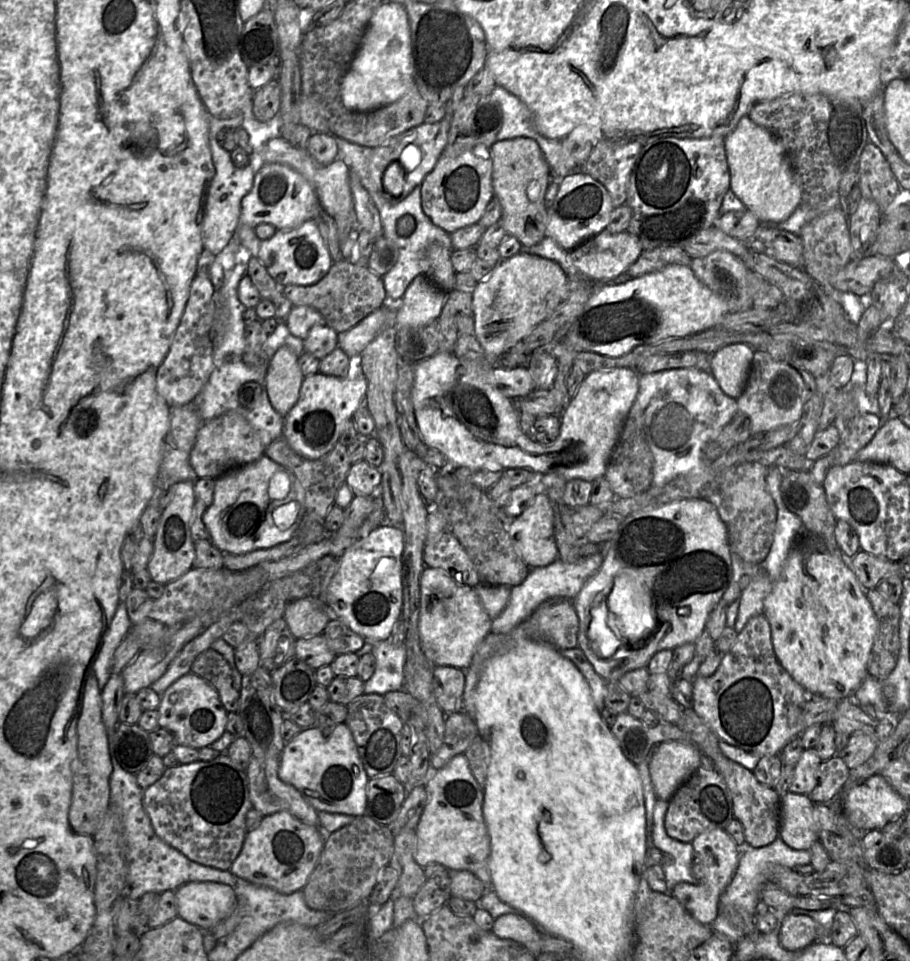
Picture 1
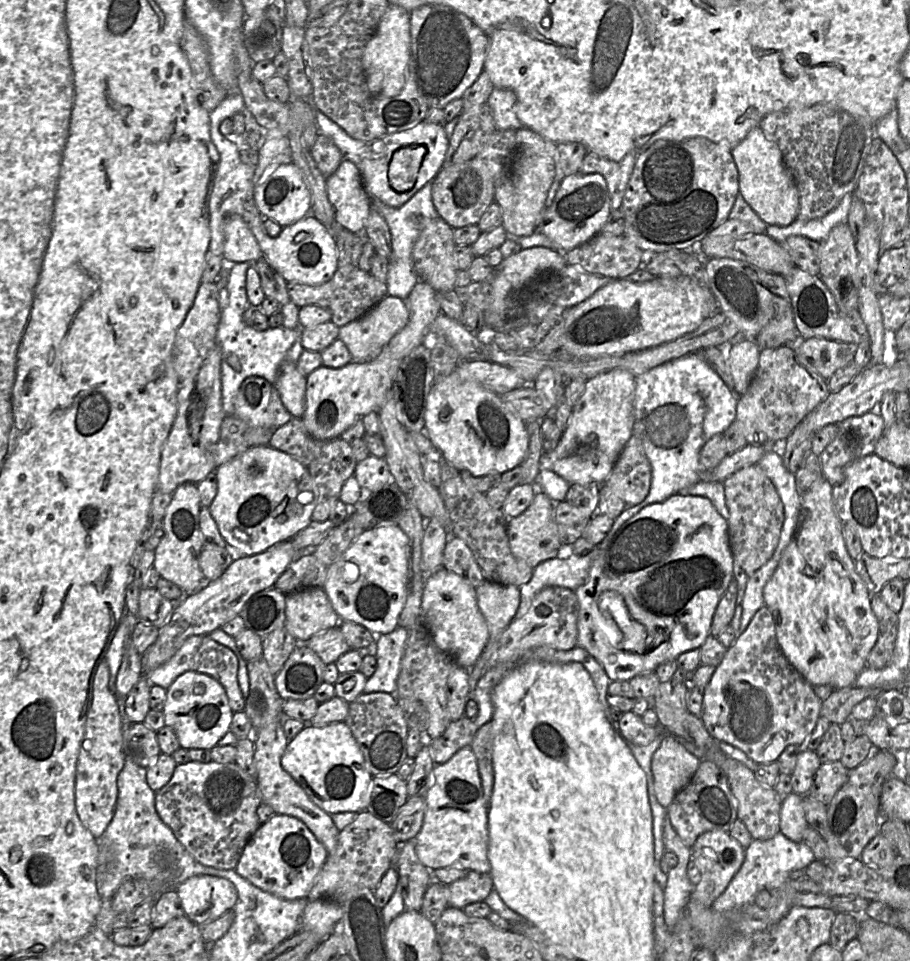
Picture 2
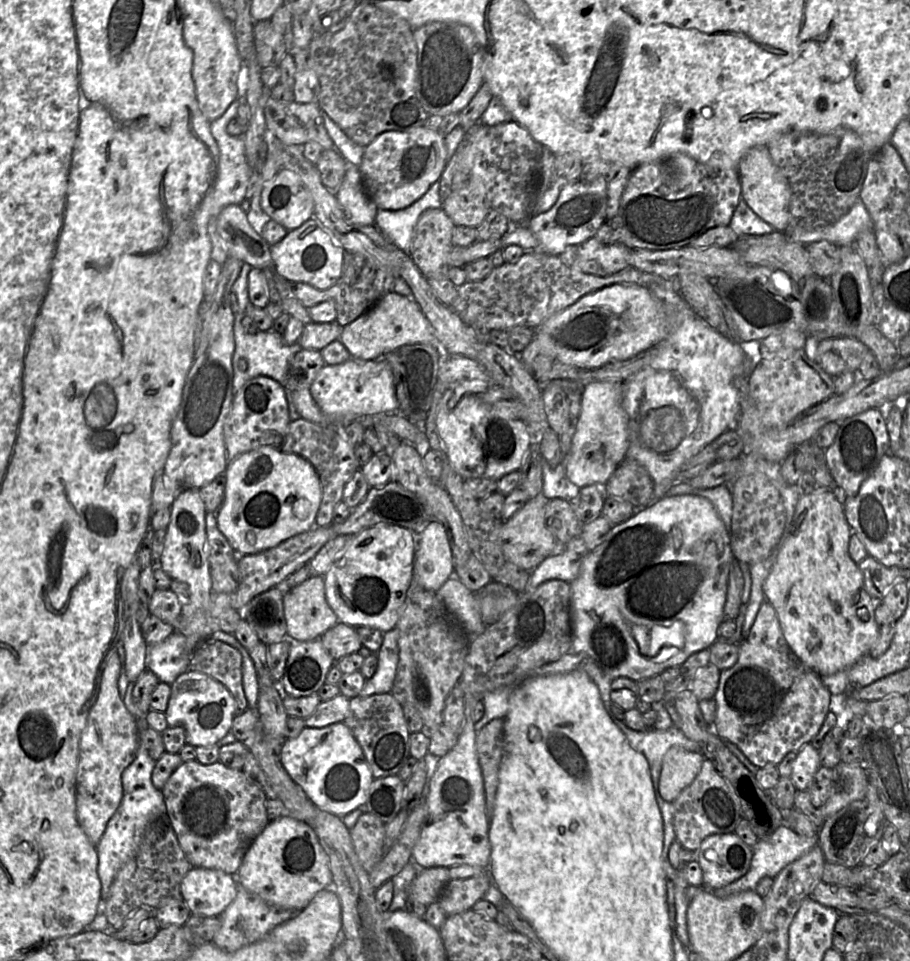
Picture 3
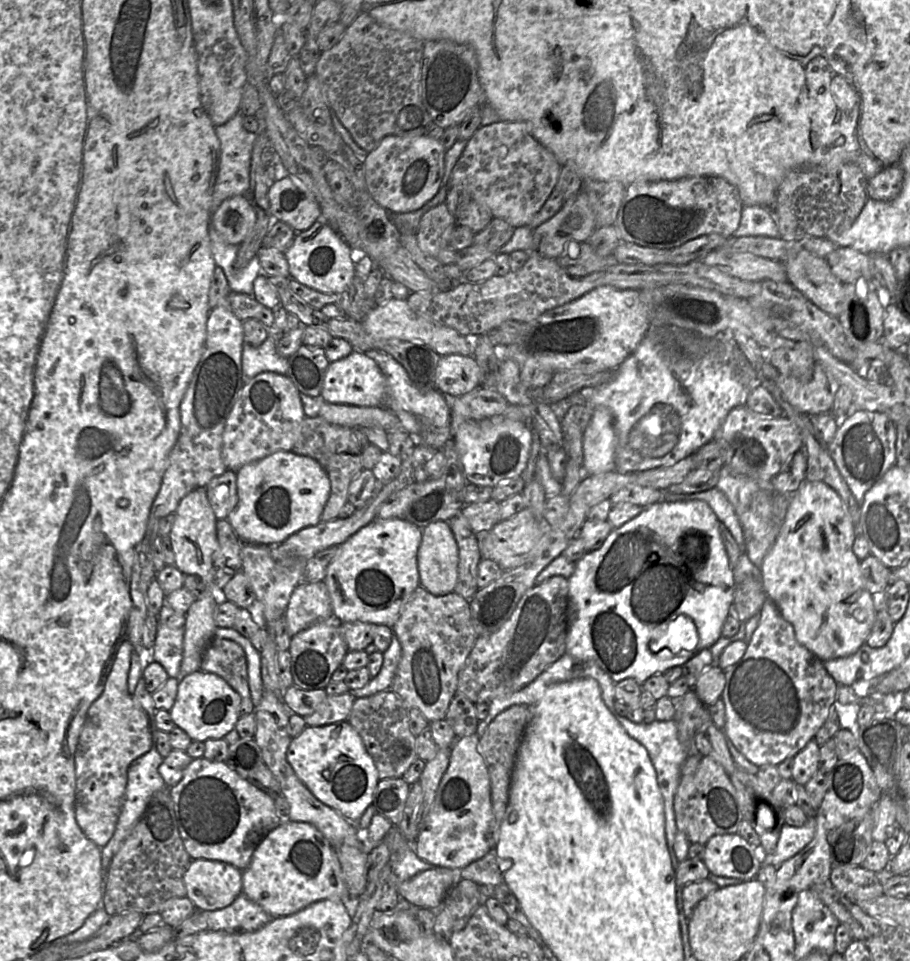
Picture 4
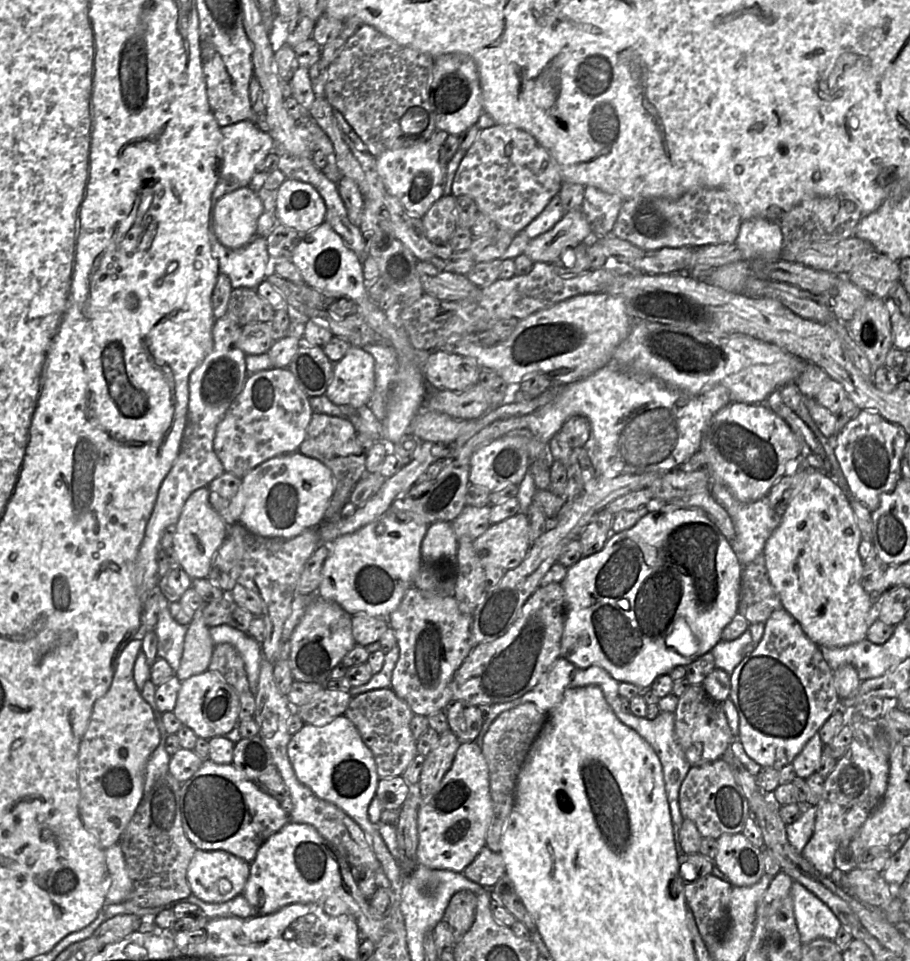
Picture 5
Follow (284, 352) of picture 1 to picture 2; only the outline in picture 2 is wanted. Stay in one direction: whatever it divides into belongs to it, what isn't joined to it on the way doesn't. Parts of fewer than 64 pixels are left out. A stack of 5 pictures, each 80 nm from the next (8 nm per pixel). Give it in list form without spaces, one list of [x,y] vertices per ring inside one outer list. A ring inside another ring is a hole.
[[[284,361],[280,365],[275,388],[289,413],[301,418],[305,411],[306,377],[299,372],[296,363]]]

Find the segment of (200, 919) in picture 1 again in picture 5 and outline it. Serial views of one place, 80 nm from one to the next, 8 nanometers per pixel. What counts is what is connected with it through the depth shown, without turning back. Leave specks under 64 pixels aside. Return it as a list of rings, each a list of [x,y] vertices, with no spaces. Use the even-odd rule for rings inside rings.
[[[196,850],[187,869],[191,895],[206,903],[224,903],[241,895],[250,872],[250,864],[223,850]]]

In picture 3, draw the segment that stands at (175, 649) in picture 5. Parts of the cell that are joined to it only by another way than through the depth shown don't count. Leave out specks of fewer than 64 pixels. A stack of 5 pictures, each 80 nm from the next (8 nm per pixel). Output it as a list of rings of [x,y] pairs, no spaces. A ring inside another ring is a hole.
[[[179,631],[161,642],[148,645],[147,667],[160,682],[172,684],[176,678],[189,670],[191,654],[187,649],[186,637]]]

